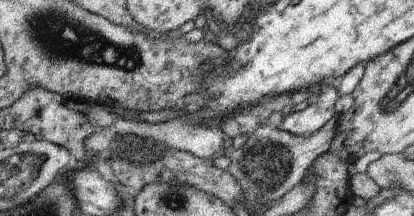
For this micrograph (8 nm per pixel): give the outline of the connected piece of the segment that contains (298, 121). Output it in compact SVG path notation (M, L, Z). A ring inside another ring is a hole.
M334 80L328 86L323 88L322 94L318 96L316 102L306 106L300 112L293 112L286 114L278 129L294 136L308 136L312 135L316 130L320 130L331 117L335 116L333 113L333 106L336 98L337 80Z

